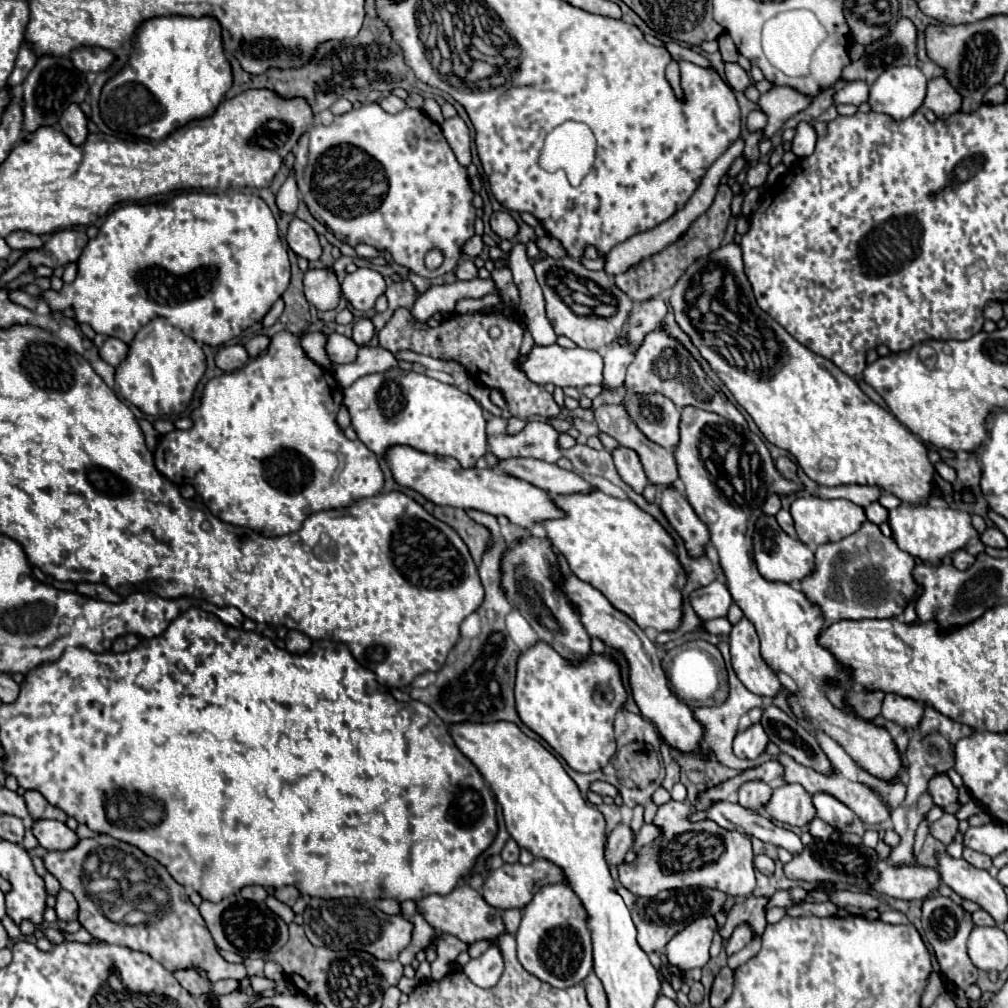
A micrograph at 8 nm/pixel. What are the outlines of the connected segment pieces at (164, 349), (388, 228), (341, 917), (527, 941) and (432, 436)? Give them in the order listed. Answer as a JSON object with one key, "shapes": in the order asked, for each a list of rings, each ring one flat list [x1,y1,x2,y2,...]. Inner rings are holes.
{"shapes":[[[153,319,129,345,127,359,115,371,115,393,129,399,147,415,179,415,189,405,199,379,205,373,203,349,167,319]],[[367,103,361,109,337,115,331,125,311,127,301,136,299,145,294,170,303,201,313,217,329,227,337,239,347,241,351,247,367,243,379,251,389,251,395,263,429,279,445,275,457,265,461,245,475,233,473,189,469,185,467,169,457,163,441,127,421,109,407,107,405,111,391,115,383,111,379,103],[433,247,443,251,445,261,439,269,429,271,423,257]],[[309,897,303,913,303,927,307,939,317,947,329,949,359,949,375,955,377,959,393,961,411,943,413,923,403,915,387,915,365,899,317,899]],[[547,885,541,887,531,903,523,909,523,919,517,931,517,959,523,965,523,969,543,983,549,983,551,987,571,987,581,983,593,969,593,951,591,951,591,933,587,929,587,913,577,899,577,895,567,885]],[[387,369,383,373,371,373,371,375,359,377,349,389,343,391,343,403,351,413,351,421,357,437,379,457,387,451,389,445,409,445,423,453,453,457,463,467,475,467,477,459,483,457,487,451,485,419,483,419,481,405,469,393,463,393,455,385,445,385,413,369,411,371]]]}

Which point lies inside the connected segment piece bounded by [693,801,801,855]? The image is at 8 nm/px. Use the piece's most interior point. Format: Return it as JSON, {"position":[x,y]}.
{"position":[729,815]}

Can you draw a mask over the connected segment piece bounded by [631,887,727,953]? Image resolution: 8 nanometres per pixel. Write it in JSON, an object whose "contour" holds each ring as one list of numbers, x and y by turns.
{"contour":[[689,887,689,889,677,889,677,891,669,891,667,899,661,901,661,899,639,899,637,905,633,907,633,921,635,921,635,927,639,931,637,935,637,941,641,945,641,949,645,953,653,953,653,951,663,951,667,941,679,933,681,929,685,929,687,925,691,925,695,919,699,919,697,915,697,909,701,909,705,903,709,903,709,895,723,895,727,899,727,895,723,891,715,891,715,889,709,889,709,887]]}

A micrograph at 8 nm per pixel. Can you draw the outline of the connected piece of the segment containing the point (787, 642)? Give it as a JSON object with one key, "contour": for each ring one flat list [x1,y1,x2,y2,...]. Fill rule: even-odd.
{"contour":[[681,407,679,431,681,437,675,447,675,459,679,467,679,479,685,485,687,501,711,531,711,543,719,553,729,593,743,615,755,625,755,631,761,639,763,659,775,671,787,673,797,683,799,693,789,697,793,713,797,717,815,719,817,725,871,775,881,779,893,779,901,775,903,761,895,743,891,741,891,735,875,723,855,717,847,707,837,709,823,695,827,689,825,679,831,679,835,687,845,687,851,677,849,671,817,643,817,637,823,631,823,615,819,607,809,603,805,595,791,585,767,581,757,571,753,561,753,531,765,499,771,493,795,493,801,489,801,485,779,475,769,449,757,435,717,413,697,407],[707,507,715,511,715,521,707,519]]}

